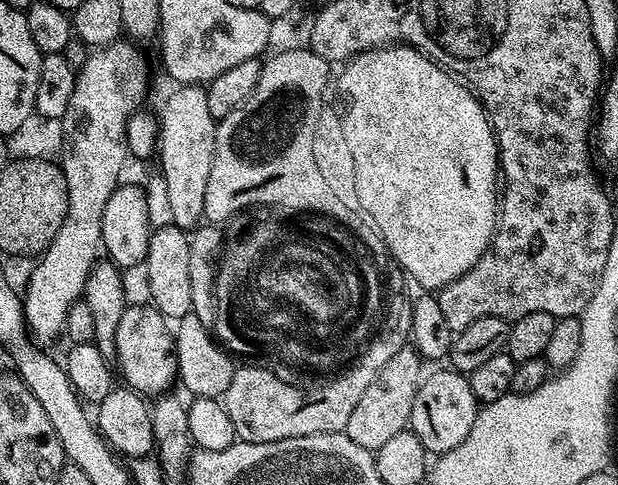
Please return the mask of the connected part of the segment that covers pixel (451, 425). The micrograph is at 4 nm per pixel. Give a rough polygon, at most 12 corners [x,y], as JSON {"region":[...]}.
{"region":[[464,373],[428,375],[410,431],[431,454],[461,446],[481,407]]}

